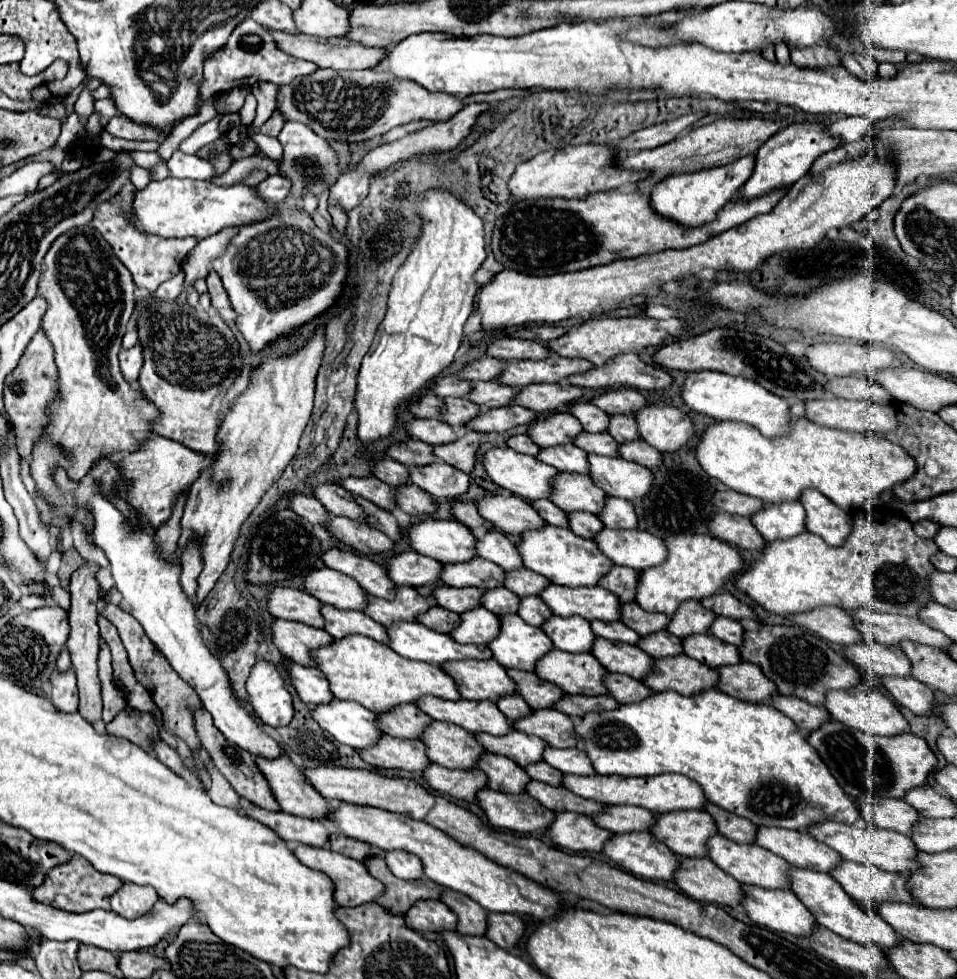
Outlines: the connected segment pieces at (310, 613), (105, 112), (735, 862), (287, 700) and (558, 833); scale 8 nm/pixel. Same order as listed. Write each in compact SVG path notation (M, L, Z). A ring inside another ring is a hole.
M276 586L276 588L272 588L268 598L270 598L268 610L276 618L302 622L312 628L324 628L324 618L320 612L322 604L312 594L302 592L302 590L294 590L294 588Z
M111 98L97 100L94 103L94 110L98 110L98 114L102 116L102 126L106 126L106 122L108 122L112 116L118 114L118 110Z
M712 836L708 840L708 856L726 874L734 876L742 884L760 886L760 888L768 888L768 890L790 890L792 888L790 876L788 876L792 866L784 858L760 848L758 844L736 844L724 836Z
M258 660L246 682L250 694L250 704L260 720L272 728L286 726L292 716L292 694L286 688L284 672L278 664L268 660Z
M558 812L548 834L558 846L572 852L602 852L606 840L612 838L606 828L576 812Z

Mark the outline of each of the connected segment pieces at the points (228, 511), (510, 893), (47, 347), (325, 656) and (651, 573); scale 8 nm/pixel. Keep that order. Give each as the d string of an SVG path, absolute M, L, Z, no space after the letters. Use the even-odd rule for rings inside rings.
M318 326L308 336L306 344L302 344L302 348L296 348L294 352L284 354L284 356L264 356L260 366L252 370L246 390L234 400L232 408L228 410L228 414L222 422L222 428L218 432L218 440L222 442L222 446L220 446L222 454L218 456L216 464L208 472L204 472L204 476L200 476L198 482L194 482L192 492L188 494L188 500L186 500L186 506L184 506L182 534L180 534L180 540L178 540L178 546L184 546L190 534L196 534L204 540L204 570L198 576L198 584L200 584L198 600L200 602L206 598L206 594L212 590L216 580L226 570L226 566L230 562L230 554L234 550L234 544L240 536L242 524L252 514L252 510L260 504L262 496L272 488L272 484L280 480L284 468L290 464L290 460L294 458L294 454L298 450L300 434L302 434L302 430L308 424L308 418L312 414L316 374L318 374L318 368L322 364L324 348L326 348L326 328ZM216 480L228 480L228 486L218 488Z
M342 800L330 808L324 822L336 826L344 836L366 842L374 848L380 848L386 852L404 850L418 856L424 866L424 874L430 880L434 880L440 886L446 886L450 890L470 896L474 902L478 902L482 908L490 912L520 912L520 914L532 914L538 920L550 920L560 908L560 898L554 896L552 890L544 888L542 884L536 884L534 880L528 880L526 876L514 870L494 864L480 852L458 844L456 840L446 836L442 830L426 822L418 822L404 814L392 814L380 808L344 804Z
M40 330L24 350L18 366L6 376L4 380L4 408L6 414L12 418L12 424L18 434L18 452L20 456L28 456L34 448L34 444L44 436L44 428L48 426L48 414L46 408L56 400L58 396L58 368L54 362L54 350L50 340Z
M352 634L348 638L334 640L334 644L330 644L328 648L320 648L312 654L338 700L358 702L374 714L392 712L396 706L414 704L424 696L438 696L444 700L462 698L452 676L448 676L448 672L444 672L440 666L402 658L400 654L392 652L390 646L380 644L372 638Z
M680 534L666 538L666 546L670 550L670 556L664 564L642 570L636 602L646 612L662 612L662 614L676 614L682 602L686 600L698 600L702 602L706 596L714 596L724 590L726 582L732 582L738 574L746 570L746 562L738 554L736 548L732 548L728 542L718 540L714 536L706 534Z

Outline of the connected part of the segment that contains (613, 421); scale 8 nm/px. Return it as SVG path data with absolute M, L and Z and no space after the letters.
M610 416L608 432L620 444L634 442L636 438L642 438L638 428L636 428L636 420L632 416Z

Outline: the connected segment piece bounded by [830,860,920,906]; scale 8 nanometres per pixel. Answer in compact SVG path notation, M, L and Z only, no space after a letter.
M844 860L840 868L830 874L858 902L872 906L882 902L912 902L920 906L920 902L912 896L904 874L892 874L876 866L862 866L848 860Z

